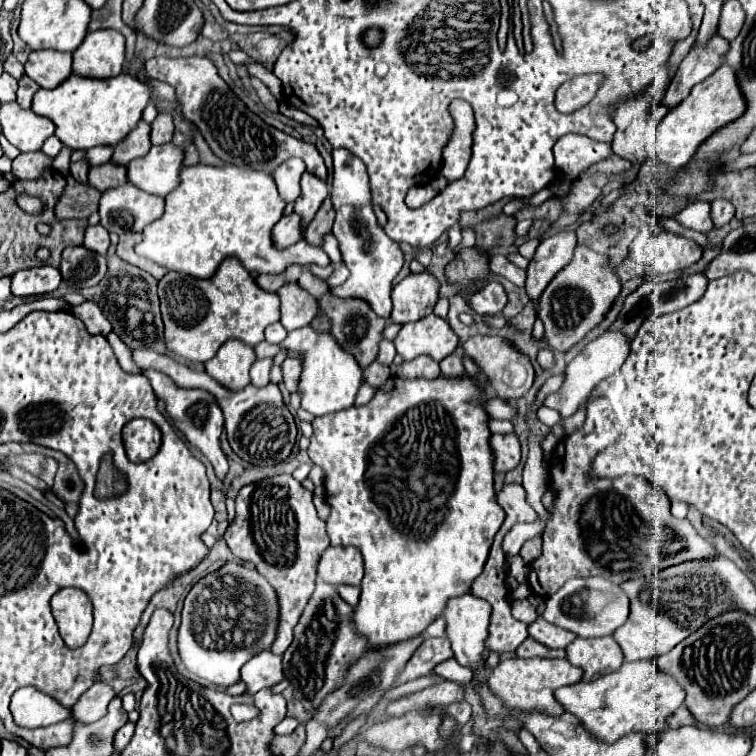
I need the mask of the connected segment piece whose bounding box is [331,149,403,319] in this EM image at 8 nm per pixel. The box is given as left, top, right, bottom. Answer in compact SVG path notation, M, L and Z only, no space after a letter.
M333 149L333 187L331 201L335 209L333 235L339 241L339 249L343 255L343 263L351 271L351 277L342 285L333 289L339 297L361 297L365 299L377 315L389 317L391 313L391 283L403 267L403 253L399 243L389 239L377 217L371 209L371 193L369 193L369 177L365 163L359 157L353 157L349 149Z

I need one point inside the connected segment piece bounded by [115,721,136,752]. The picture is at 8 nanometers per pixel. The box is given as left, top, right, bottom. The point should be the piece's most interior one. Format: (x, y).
(124, 735)

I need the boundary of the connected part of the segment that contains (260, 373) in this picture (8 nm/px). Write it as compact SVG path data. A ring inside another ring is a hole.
M257 359L251 367L251 383L255 387L263 387L269 383L269 369L271 369L271 359Z

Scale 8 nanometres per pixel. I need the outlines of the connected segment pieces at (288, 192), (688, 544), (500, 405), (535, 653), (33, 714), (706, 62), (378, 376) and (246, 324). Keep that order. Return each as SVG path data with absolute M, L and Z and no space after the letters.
M289 159L285 161L281 167L275 169L273 177L277 181L277 189L279 189L279 195L285 203L291 203L299 197L301 189L299 189L299 179L305 171L305 163L299 161L299 159Z
M619 392L619 404L610 403L605 397L597 398L597 401L589 403L587 407L587 421L583 429L577 433L565 437L559 441L559 447L555 449L555 459L551 459L551 489L555 493L553 497L553 509L549 509L549 519L545 523L543 531L543 553L531 561L529 569L529 585L533 595L537 597L549 597L561 585L565 585L567 579L573 577L591 577L601 575L609 579L615 585L621 585L627 579L649 575L653 569L665 569L681 561L689 559L703 559L713 557L715 549L709 541L705 541L689 523L689 519L675 519L669 511L669 497L661 489L655 489L647 479L641 476L619 475L616 477L605 477L610 479L587 479L587 469L593 461L593 457L599 451L607 448L609 443L615 443L617 437L625 435L633 427L633 415L625 415L623 397Z
M493 397L487 405L485 405L487 413L493 417L493 419L509 419L513 421L517 417L517 409L511 407L507 401L499 399L499 397Z
M527 637L519 647L517 647L519 657L565 657L565 649L549 649L535 639Z
M21 687L11 697L11 713L17 725L21 727L45 727L59 721L65 721L70 712L57 705L53 697L41 693L33 687Z
M713 37L713 41L709 41L709 49L701 49L701 53L697 53L697 49L693 47L689 55L681 61L677 75L673 77L663 97L663 103L671 109L679 101L683 101L695 83L707 79L723 63L723 55L727 53L727 49L729 43L721 37Z
M373 363L369 365L365 371L363 371L363 377L365 377L365 383L371 385L371 387L379 387L381 383L385 383L389 377L391 377L391 369L387 365L381 365L381 363Z
M237 257L221 261L211 279L197 279L175 271L167 273L159 281L159 299L165 323L165 345L187 361L209 361L229 339L239 339L255 347L265 339L265 327L279 321L279 299L275 293L257 287Z

